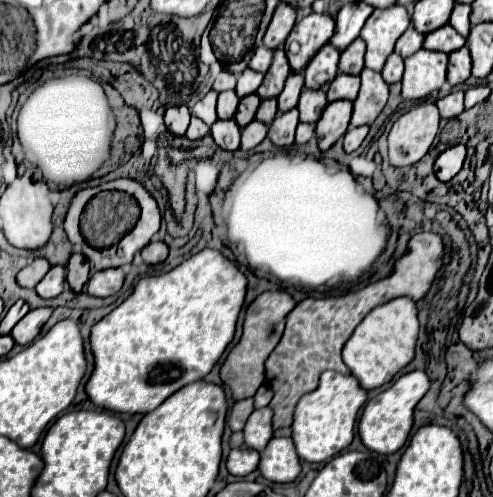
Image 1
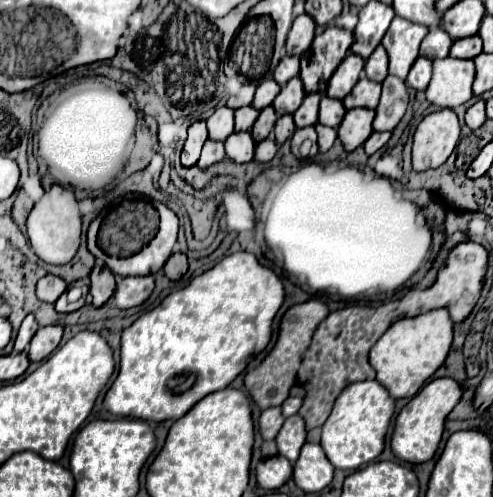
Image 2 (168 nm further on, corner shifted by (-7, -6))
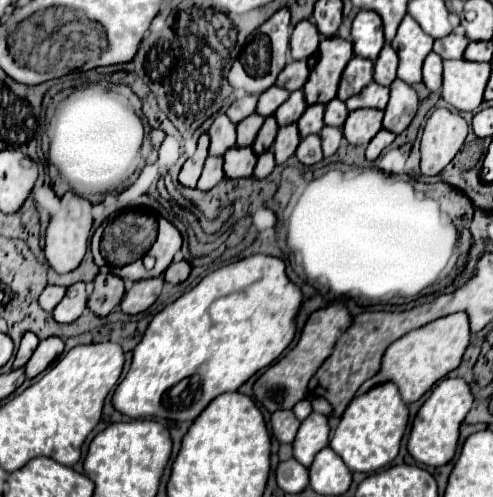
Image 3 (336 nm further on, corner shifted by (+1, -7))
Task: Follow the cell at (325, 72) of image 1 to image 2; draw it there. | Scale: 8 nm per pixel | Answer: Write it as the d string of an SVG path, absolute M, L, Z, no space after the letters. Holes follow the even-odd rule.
M348 54L348 58L344 58L344 62L338 66L336 74L332 76L332 82L328 82L326 94L330 98L344 100L352 92L352 86L360 80L362 70L364 70L364 58L360 58L356 54Z

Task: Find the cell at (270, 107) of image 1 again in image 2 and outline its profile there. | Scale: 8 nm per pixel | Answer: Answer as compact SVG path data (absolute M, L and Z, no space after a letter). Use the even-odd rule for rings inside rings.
M282 116L278 118L276 126L274 126L274 138L278 144L284 144L286 140L292 138L292 134L296 132L296 124L294 124L294 118L292 116Z

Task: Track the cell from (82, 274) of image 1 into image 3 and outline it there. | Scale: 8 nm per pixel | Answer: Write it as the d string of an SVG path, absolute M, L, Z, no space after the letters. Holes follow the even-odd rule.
M98 273L94 279L94 291L88 299L88 309L100 317L106 317L122 299L126 287L124 281L112 273Z

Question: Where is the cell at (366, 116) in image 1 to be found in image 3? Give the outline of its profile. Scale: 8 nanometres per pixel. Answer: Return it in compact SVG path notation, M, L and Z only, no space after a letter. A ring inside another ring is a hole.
M396 79L390 85L390 99L388 99L388 107L384 109L384 119L382 119L382 127L392 131L392 133L402 133L408 123L412 121L412 117L416 115L418 109L418 95L416 91L406 85L404 81Z

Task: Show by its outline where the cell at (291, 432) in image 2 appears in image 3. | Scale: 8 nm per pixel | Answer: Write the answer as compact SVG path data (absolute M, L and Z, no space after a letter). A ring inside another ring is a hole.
M310 413L298 427L296 439L292 441L292 453L298 463L308 467L314 455L328 445L328 417Z

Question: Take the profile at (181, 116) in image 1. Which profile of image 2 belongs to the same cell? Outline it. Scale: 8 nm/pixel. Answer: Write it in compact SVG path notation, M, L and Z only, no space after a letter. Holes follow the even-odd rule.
M196 122L188 128L188 140L186 140L186 146L182 152L182 166L186 166L186 168L196 166L206 140L208 140L206 122Z

